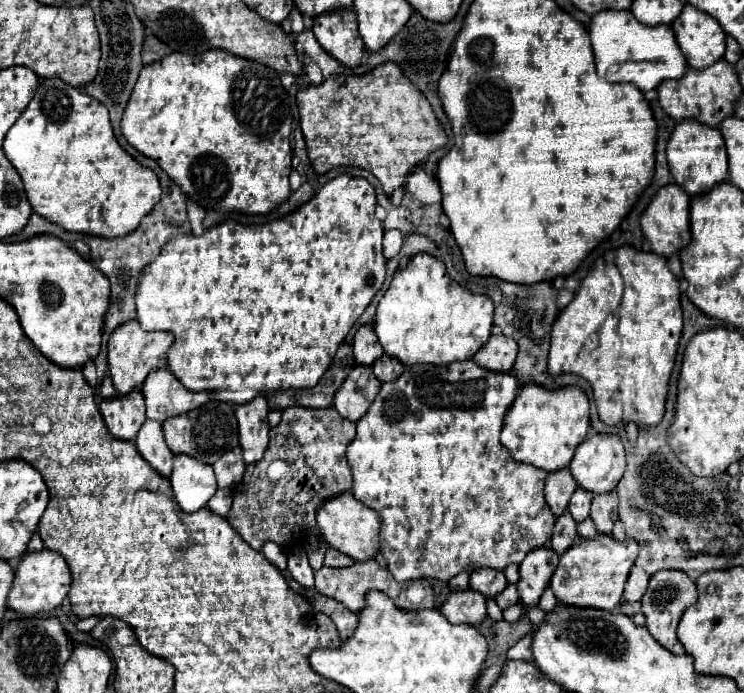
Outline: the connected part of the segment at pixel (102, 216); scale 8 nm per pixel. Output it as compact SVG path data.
M45 79L39 85L25 113L9 129L3 149L23 179L33 213L69 233L85 233L107 239L123 237L139 229L143 217L147 217L161 201L157 175L151 169L139 165L129 153L121 149L113 135L107 107L87 93L63 83L61 79Z

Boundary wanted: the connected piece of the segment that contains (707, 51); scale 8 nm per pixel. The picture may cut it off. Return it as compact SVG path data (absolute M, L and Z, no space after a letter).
M685 5L671 29L675 31L689 67L705 69L707 65L713 65L713 61L723 59L727 35L711 15Z

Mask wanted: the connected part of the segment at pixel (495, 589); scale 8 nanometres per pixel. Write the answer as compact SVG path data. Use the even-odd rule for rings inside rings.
M477 569L471 575L471 583L469 583L469 589L485 595L487 599L495 599L505 587L507 587L507 579L503 571L495 571L495 569Z

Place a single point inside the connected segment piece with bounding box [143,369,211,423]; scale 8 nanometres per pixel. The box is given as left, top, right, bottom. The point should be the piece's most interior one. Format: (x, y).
(165, 397)

